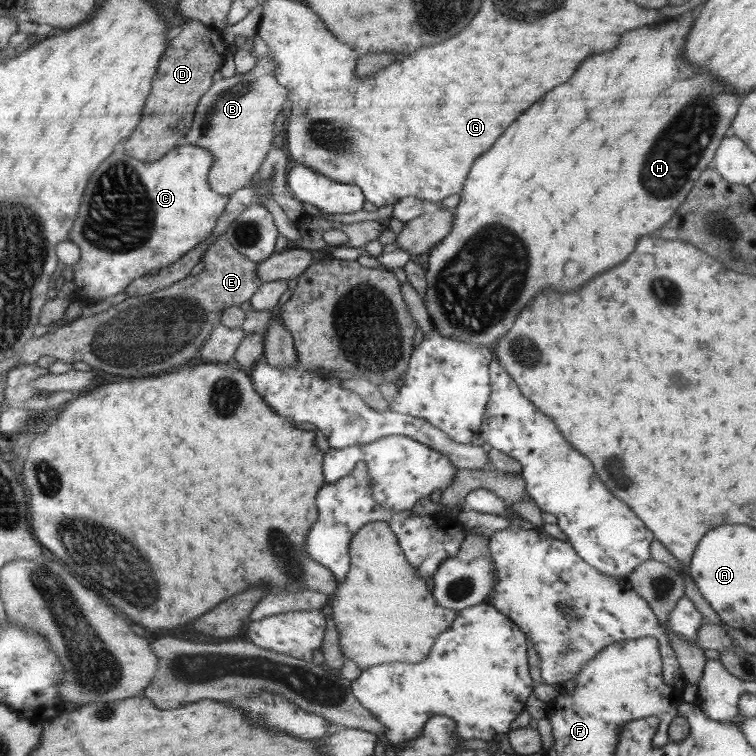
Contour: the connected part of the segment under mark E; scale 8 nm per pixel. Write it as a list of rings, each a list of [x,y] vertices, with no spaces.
[[[224,235],[216,237],[216,240],[204,251],[201,261],[204,262],[204,268],[196,278],[183,277],[182,280],[166,288],[155,290],[151,294],[128,297],[121,304],[111,306],[99,314],[89,313],[87,317],[81,316],[52,333],[47,332],[40,337],[33,336],[22,350],[17,352],[16,356],[20,357],[17,365],[36,363],[41,356],[53,356],[70,364],[78,361],[86,362],[98,372],[140,378],[140,376],[166,374],[176,370],[178,366],[188,364],[189,360],[199,355],[198,352],[204,346],[209,334],[221,322],[220,314],[228,307],[240,306],[248,302],[262,283],[257,275],[257,264],[240,254],[229,244]]]

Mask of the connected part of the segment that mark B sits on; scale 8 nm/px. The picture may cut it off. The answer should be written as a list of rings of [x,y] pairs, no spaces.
[[[270,55],[258,58],[256,65],[246,74],[214,81],[198,103],[193,123],[182,143],[209,150],[214,158],[208,184],[221,195],[231,195],[251,182],[275,137],[274,125],[283,111],[288,90],[274,78],[274,60]]]

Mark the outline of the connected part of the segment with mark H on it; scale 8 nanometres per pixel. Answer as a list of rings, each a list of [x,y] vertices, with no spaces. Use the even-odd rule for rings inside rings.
[[[689,10],[661,22],[656,27],[635,29],[624,33],[620,44],[614,50],[586,58],[566,84],[556,86],[540,102],[530,106],[520,118],[516,118],[516,122],[512,122],[512,126],[504,130],[504,134],[496,140],[496,144],[486,154],[476,158],[470,174],[464,181],[460,202],[455,208],[456,215],[454,215],[452,230],[430,249],[428,269],[425,271],[427,289],[423,296],[424,305],[438,334],[444,334],[446,338],[458,338],[474,346],[487,346],[492,349],[496,340],[500,340],[512,328],[520,310],[524,310],[536,294],[546,292],[548,288],[554,288],[558,292],[578,290],[596,274],[624,262],[628,254],[632,254],[636,242],[642,236],[662,228],[676,214],[676,210],[684,202],[686,194],[695,185],[698,176],[714,161],[715,150],[724,138],[724,134],[728,132],[730,122],[734,120],[740,106],[738,94],[734,94],[732,90],[728,92],[720,82],[716,82],[710,74],[706,74],[706,70],[702,76],[696,76],[696,70],[686,62],[688,59],[685,54],[685,42],[692,30],[692,23],[692,10]],[[490,214],[504,216],[504,218],[496,218]],[[498,244],[502,244],[500,246],[502,250],[496,254]],[[566,268],[572,268],[572,274],[568,274]]]

